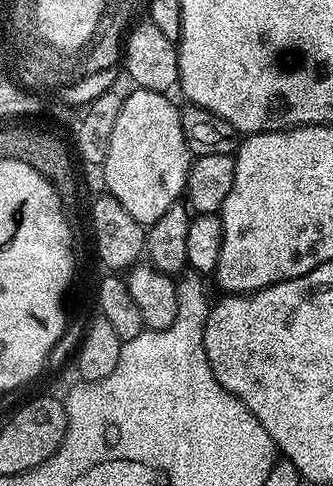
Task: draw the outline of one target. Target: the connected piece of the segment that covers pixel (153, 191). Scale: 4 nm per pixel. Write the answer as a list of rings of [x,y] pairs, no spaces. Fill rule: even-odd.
[[[133,88],[130,91],[125,94],[119,121],[111,135],[111,148],[103,167],[104,189],[148,228],[167,208],[178,205],[184,195],[191,155],[183,136],[178,103],[173,103],[170,95],[160,90]]]

